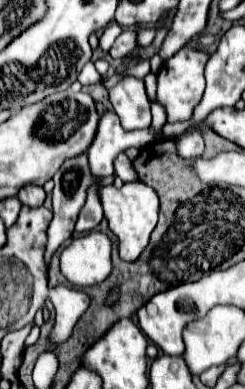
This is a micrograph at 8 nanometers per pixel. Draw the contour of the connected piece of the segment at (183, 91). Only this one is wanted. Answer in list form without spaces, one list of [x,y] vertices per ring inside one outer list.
[[[192,45],[182,47],[176,55],[172,55],[168,61],[158,71],[158,97],[156,101],[166,109],[166,119],[168,123],[176,121],[188,121],[192,117],[194,107],[202,99],[202,89],[204,89],[204,65],[206,65],[208,53],[202,49],[196,49]]]

